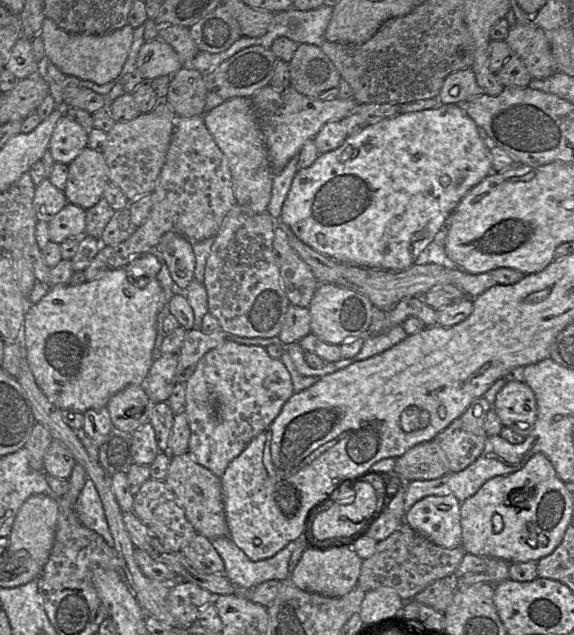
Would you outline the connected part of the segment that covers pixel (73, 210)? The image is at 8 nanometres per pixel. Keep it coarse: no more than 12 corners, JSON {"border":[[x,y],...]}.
{"border":[[67,202],[49,222],[50,241],[85,235],[86,210]]}

